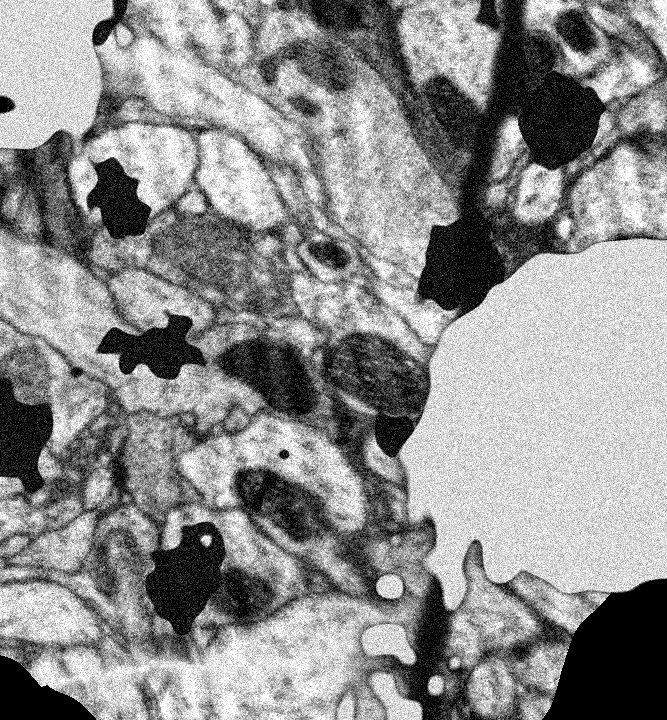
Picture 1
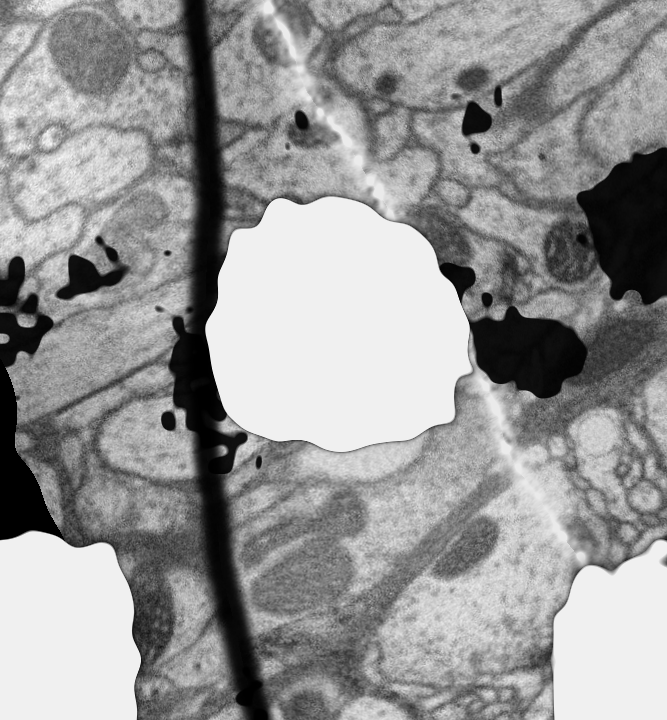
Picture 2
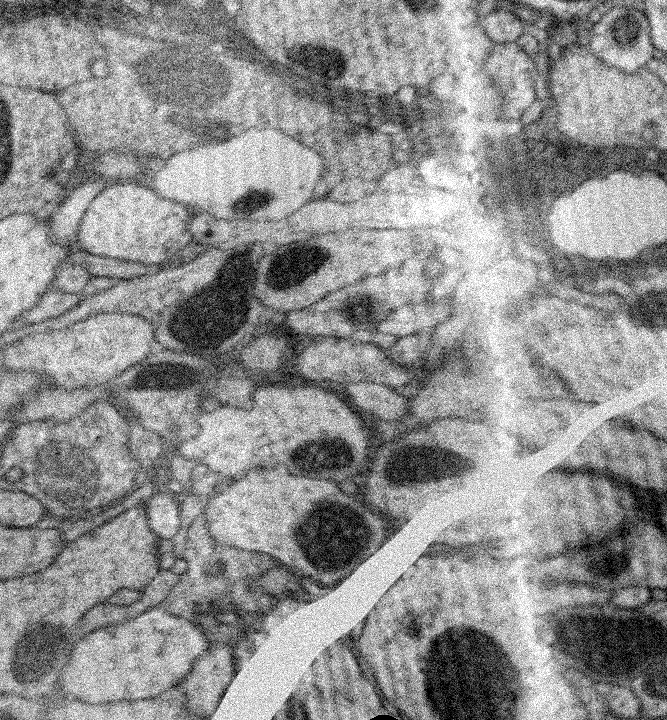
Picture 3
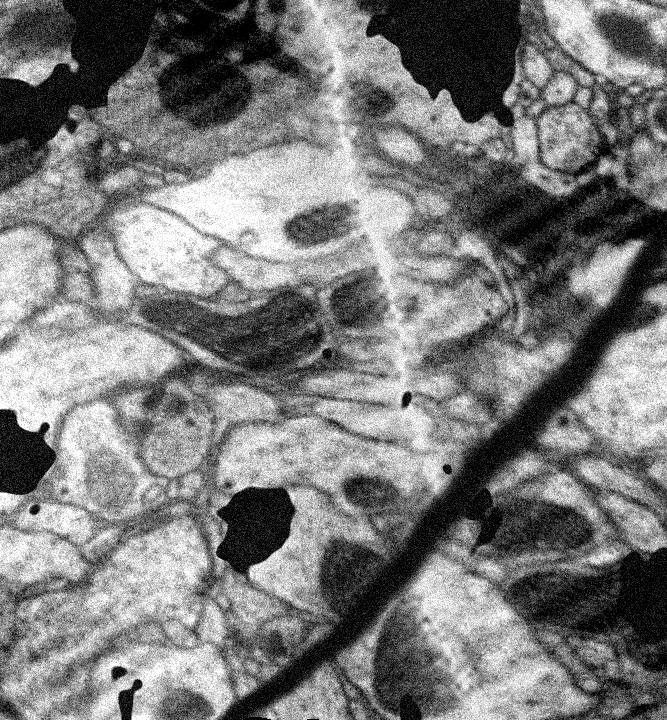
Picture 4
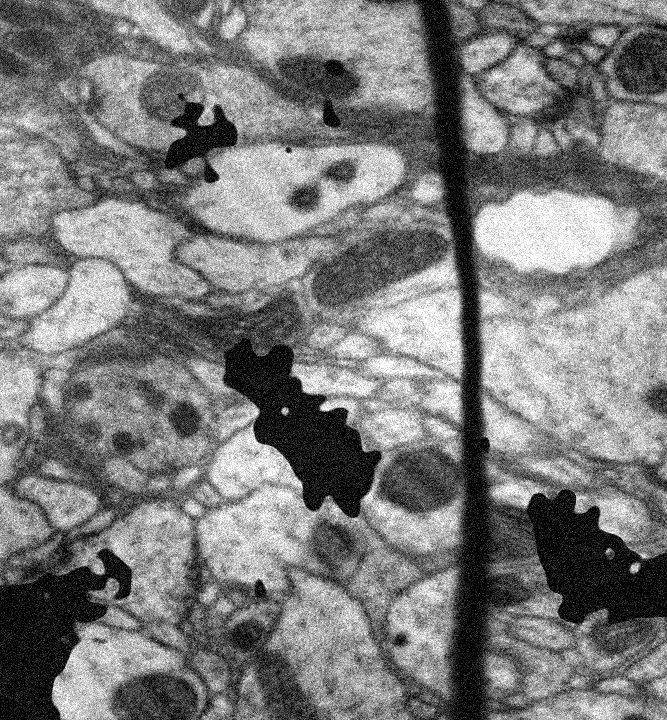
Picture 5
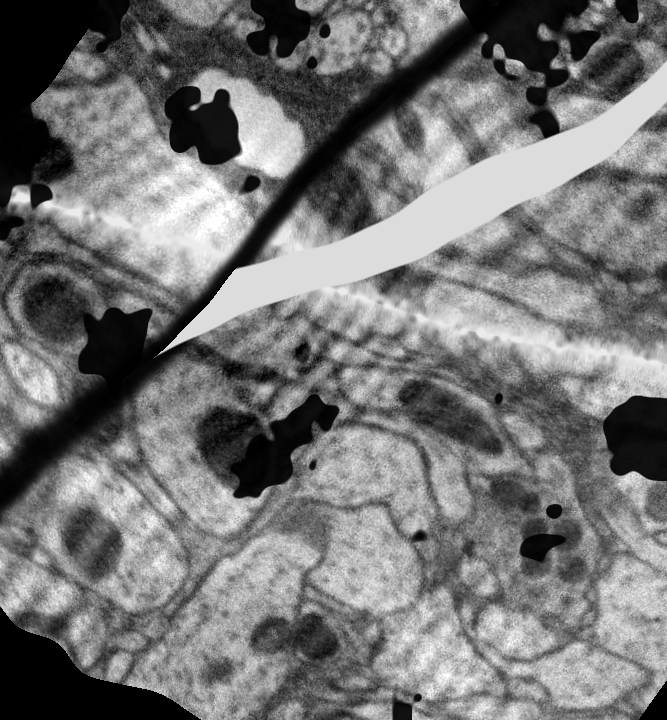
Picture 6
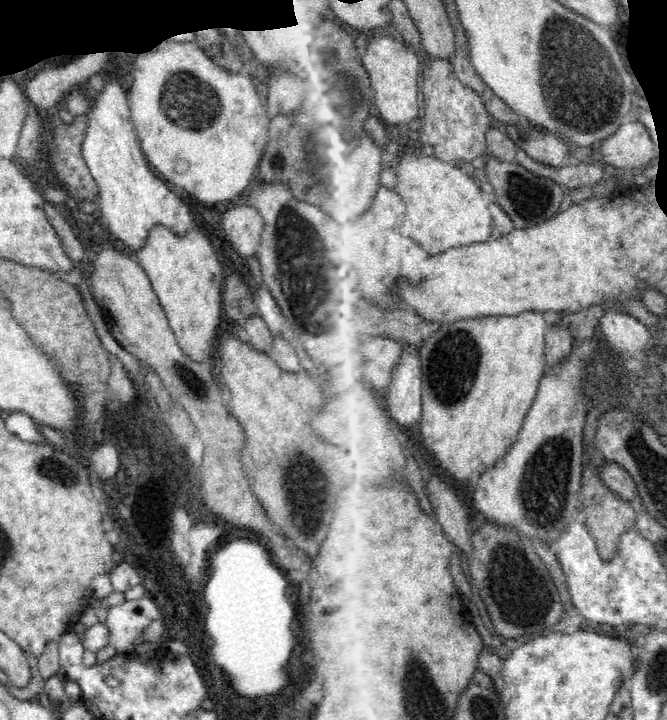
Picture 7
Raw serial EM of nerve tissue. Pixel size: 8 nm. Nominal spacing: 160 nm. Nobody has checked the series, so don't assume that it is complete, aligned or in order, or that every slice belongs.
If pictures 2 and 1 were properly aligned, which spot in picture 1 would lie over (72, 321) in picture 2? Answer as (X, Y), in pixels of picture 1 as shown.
(5, 315)

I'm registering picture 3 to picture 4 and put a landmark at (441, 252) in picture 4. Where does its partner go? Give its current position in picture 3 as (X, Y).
(375, 198)

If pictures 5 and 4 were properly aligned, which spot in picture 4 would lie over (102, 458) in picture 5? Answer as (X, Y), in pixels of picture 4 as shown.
(111, 478)

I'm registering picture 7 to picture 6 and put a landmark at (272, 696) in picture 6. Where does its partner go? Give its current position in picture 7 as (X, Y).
(613, 187)

